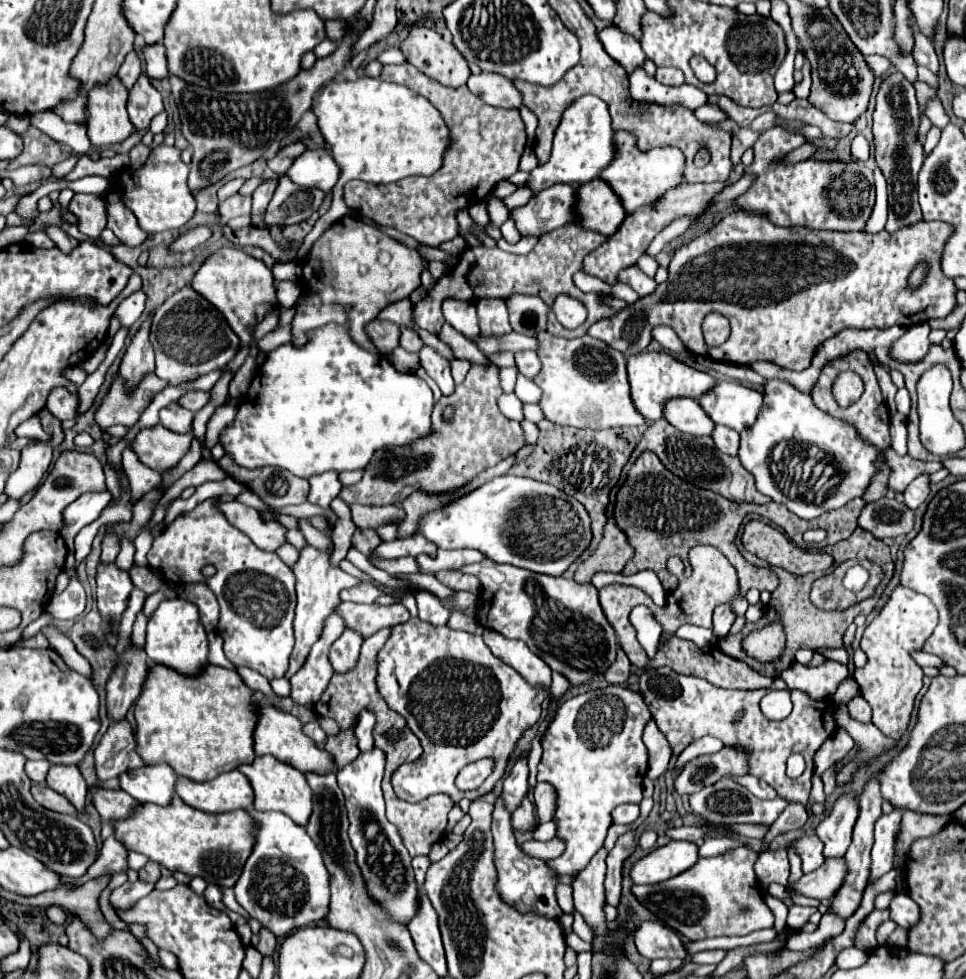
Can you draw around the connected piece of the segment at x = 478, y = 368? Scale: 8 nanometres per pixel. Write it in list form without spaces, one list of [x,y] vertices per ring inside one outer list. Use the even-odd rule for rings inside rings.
[[[472,363],[472,371],[468,371],[462,385],[456,385],[456,391],[448,397],[440,397],[432,411],[432,435],[426,435],[424,439],[416,439],[416,443],[408,443],[408,447],[384,447],[384,451],[376,451],[372,457],[372,463],[364,469],[364,477],[358,485],[344,487],[340,491],[340,499],[348,505],[352,503],[364,503],[364,505],[402,505],[406,497],[410,497],[414,491],[422,491],[428,495],[438,493],[450,493],[454,489],[464,487],[472,477],[482,473],[488,467],[494,467],[496,463],[508,459],[516,451],[524,447],[524,431],[518,421],[506,419],[498,409],[498,397],[504,393],[498,379],[498,365],[478,365]],[[446,405],[454,405],[456,413],[452,423],[446,423],[442,419],[442,411]]]

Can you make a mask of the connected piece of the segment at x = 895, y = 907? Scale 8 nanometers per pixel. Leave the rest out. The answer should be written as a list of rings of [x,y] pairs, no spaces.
[[[896,893],[896,897],[890,903],[890,919],[894,923],[898,923],[904,929],[910,929],[918,923],[920,915],[918,915],[918,905],[902,893]]]

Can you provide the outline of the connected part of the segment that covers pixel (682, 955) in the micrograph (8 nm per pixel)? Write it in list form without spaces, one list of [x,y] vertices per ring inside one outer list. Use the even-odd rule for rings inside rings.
[[[642,921],[634,933],[634,943],[640,955],[648,959],[686,959],[686,951],[678,933],[664,923]]]

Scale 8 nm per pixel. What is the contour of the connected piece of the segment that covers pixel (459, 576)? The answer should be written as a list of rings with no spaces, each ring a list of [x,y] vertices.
[[[438,571],[436,573],[438,581],[456,589],[456,591],[470,591],[470,593],[480,593],[480,581],[474,575],[462,573],[462,571]]]

